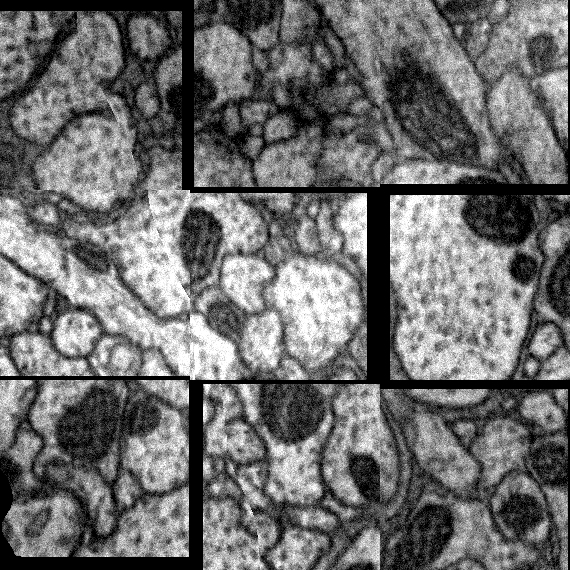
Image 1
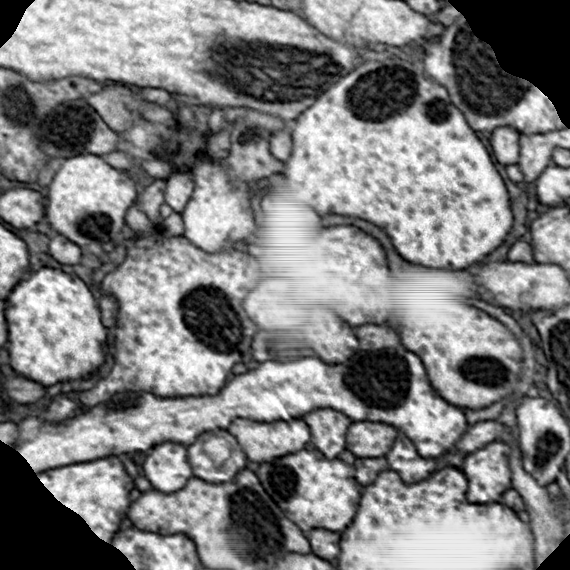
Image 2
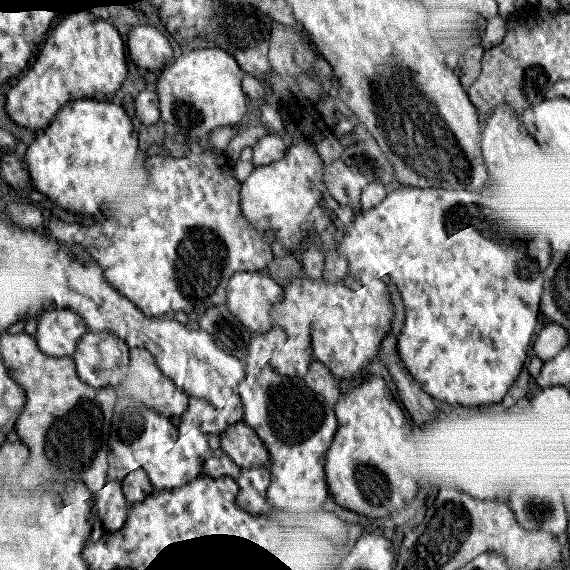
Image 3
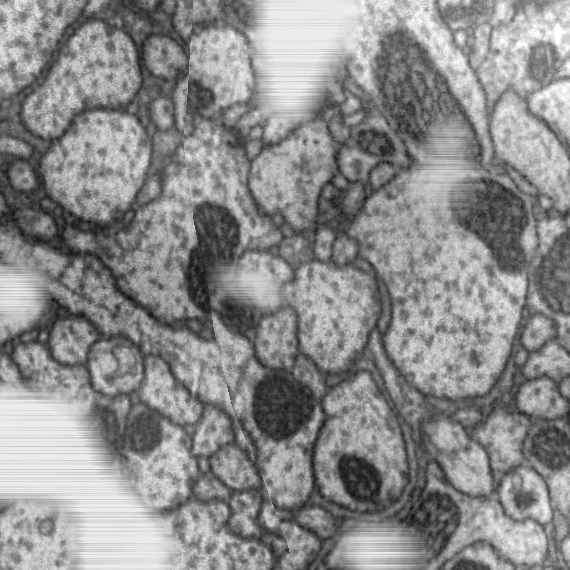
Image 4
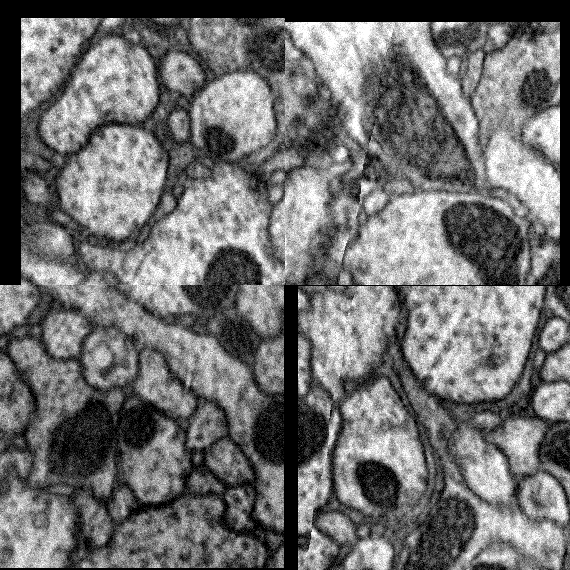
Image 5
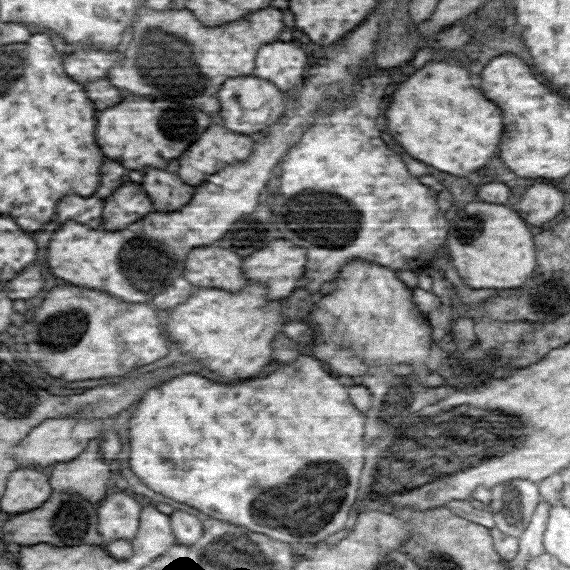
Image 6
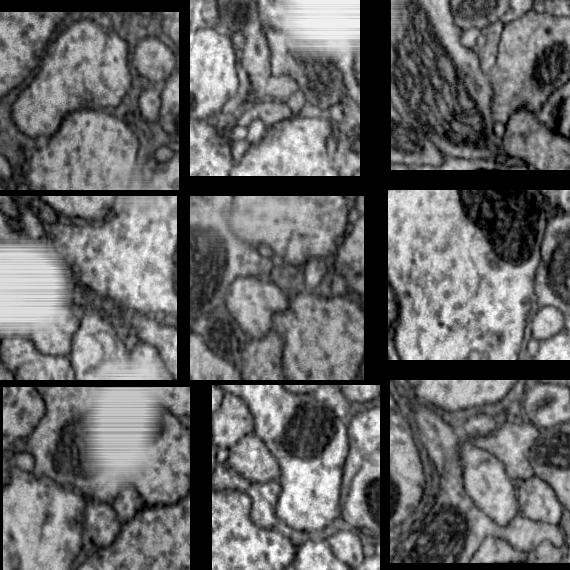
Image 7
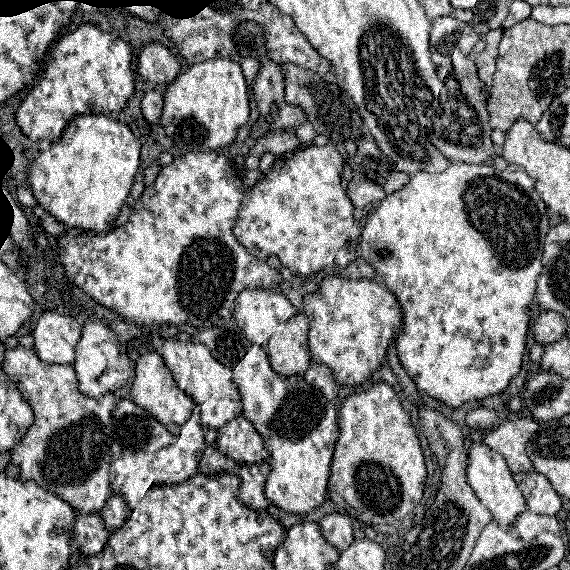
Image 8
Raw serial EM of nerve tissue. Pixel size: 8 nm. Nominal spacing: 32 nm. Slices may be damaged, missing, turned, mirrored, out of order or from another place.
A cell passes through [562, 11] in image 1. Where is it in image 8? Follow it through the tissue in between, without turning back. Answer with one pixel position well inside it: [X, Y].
[534, 61]

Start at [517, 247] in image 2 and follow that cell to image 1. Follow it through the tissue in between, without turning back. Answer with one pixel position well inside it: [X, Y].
[465, 429]

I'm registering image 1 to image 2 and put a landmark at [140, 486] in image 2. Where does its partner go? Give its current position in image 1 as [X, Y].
[41, 326]

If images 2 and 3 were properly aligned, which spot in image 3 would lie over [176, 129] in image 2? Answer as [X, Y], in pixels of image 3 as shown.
[311, 106]

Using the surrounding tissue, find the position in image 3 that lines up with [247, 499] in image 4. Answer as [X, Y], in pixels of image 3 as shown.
[257, 477]

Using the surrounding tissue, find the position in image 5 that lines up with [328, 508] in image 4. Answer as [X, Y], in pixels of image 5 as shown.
[345, 511]

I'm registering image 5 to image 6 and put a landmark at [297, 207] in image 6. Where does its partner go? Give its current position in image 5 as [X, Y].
[202, 295]

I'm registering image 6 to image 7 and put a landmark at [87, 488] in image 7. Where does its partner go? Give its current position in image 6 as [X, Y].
[123, 57]

